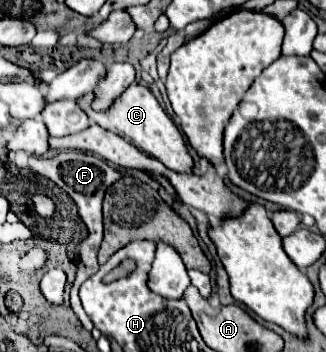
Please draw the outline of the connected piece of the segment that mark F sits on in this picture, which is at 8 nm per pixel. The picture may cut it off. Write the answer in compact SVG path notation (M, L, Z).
M60 152L56 154L54 158L42 158L42 156L30 156L28 160L28 166L38 172L40 176L52 180L56 186L60 186L78 206L78 214L82 218L82 222L86 224L88 228L88 236L82 240L80 244L80 260L78 260L78 272L76 272L76 280L72 284L72 290L70 290L70 304L76 312L76 316L80 318L82 326L86 330L92 330L92 320L86 316L82 304L80 304L80 298L78 298L78 288L80 284L90 278L92 272L98 270L98 262L96 262L96 254L98 254L98 248L100 248L100 242L102 242L102 198L104 198L104 192L106 188L116 182L116 178L120 178L120 174L108 166L100 156L96 154L86 154L86 152Z

